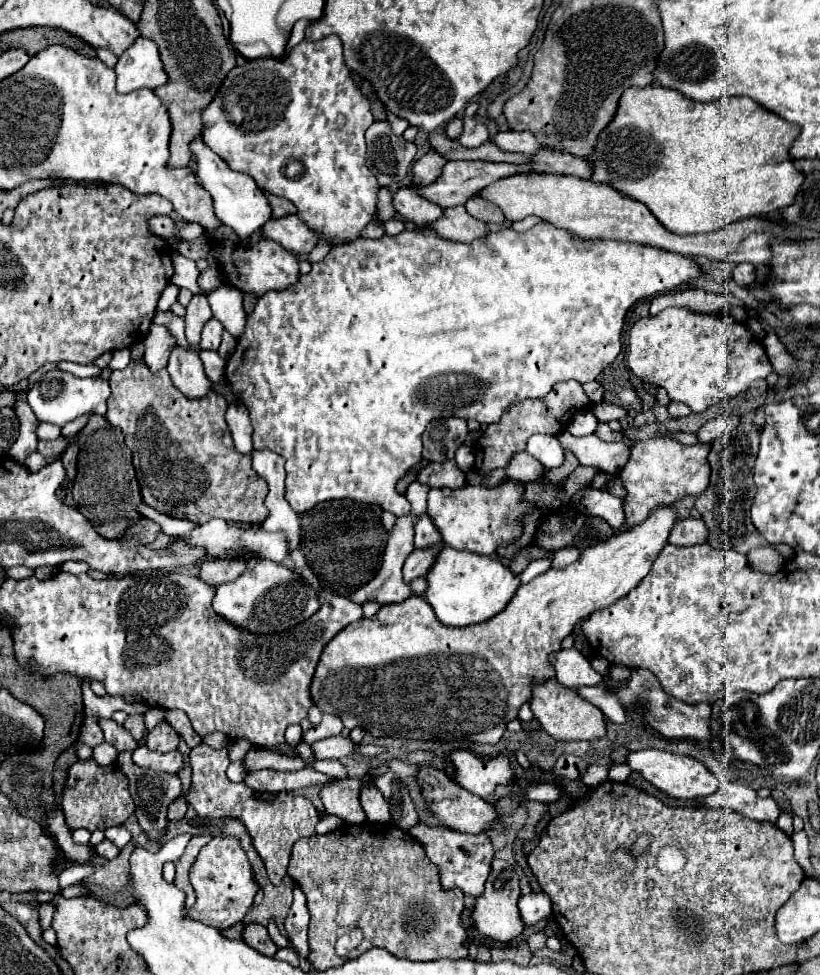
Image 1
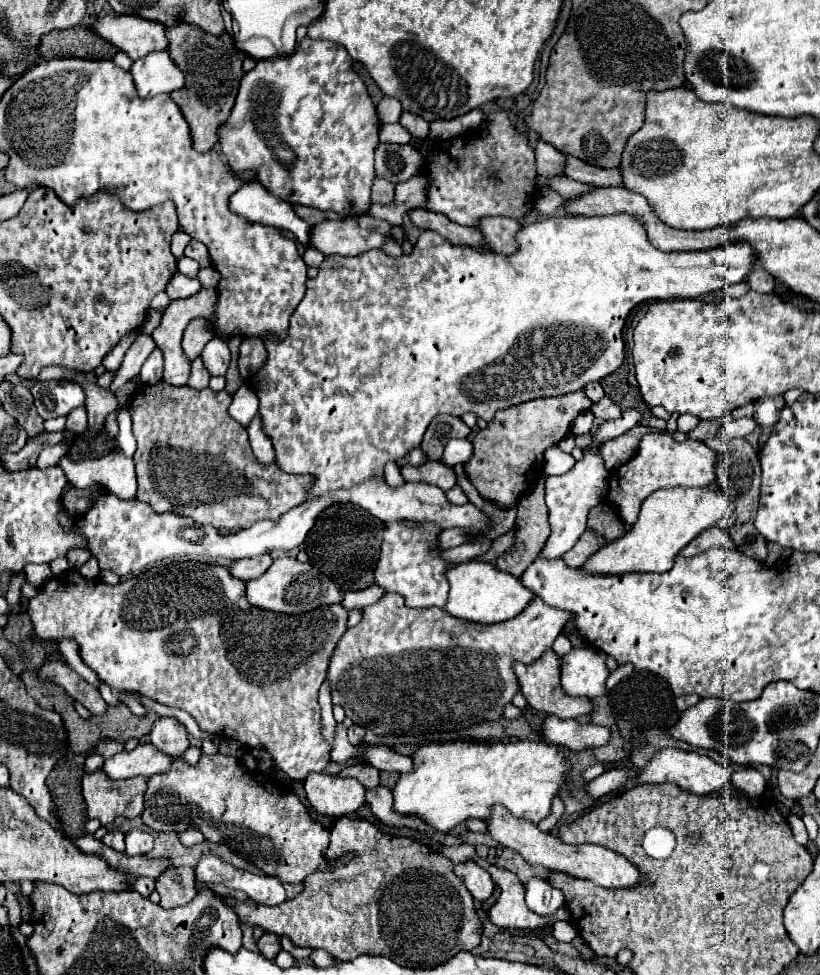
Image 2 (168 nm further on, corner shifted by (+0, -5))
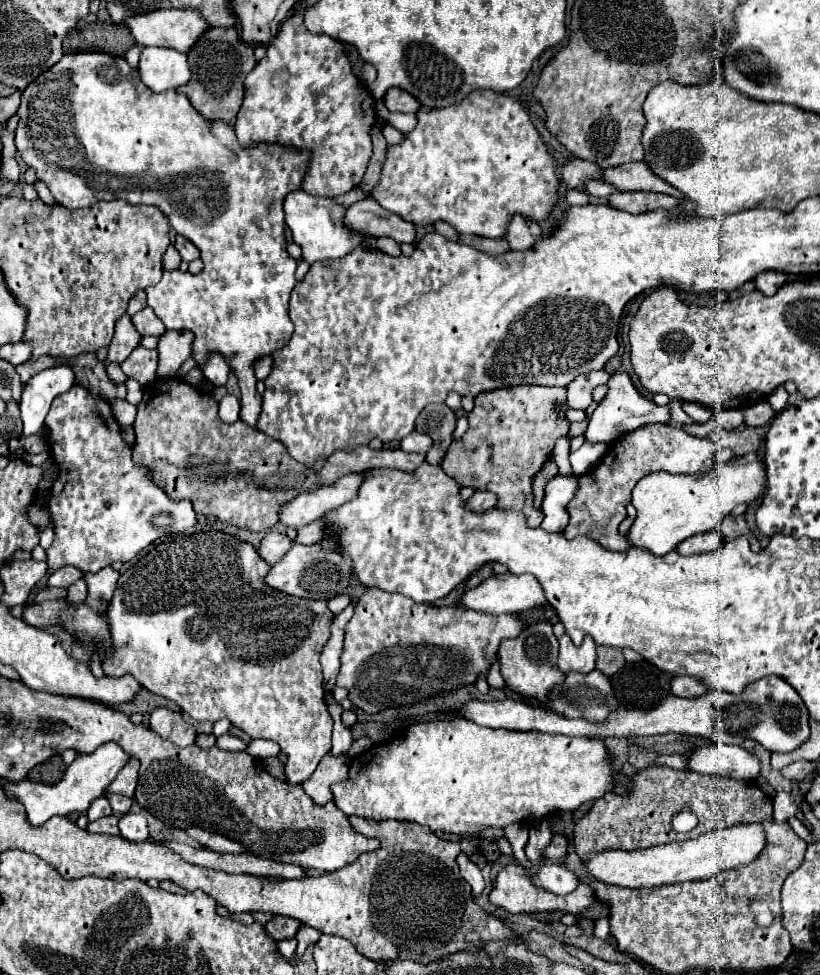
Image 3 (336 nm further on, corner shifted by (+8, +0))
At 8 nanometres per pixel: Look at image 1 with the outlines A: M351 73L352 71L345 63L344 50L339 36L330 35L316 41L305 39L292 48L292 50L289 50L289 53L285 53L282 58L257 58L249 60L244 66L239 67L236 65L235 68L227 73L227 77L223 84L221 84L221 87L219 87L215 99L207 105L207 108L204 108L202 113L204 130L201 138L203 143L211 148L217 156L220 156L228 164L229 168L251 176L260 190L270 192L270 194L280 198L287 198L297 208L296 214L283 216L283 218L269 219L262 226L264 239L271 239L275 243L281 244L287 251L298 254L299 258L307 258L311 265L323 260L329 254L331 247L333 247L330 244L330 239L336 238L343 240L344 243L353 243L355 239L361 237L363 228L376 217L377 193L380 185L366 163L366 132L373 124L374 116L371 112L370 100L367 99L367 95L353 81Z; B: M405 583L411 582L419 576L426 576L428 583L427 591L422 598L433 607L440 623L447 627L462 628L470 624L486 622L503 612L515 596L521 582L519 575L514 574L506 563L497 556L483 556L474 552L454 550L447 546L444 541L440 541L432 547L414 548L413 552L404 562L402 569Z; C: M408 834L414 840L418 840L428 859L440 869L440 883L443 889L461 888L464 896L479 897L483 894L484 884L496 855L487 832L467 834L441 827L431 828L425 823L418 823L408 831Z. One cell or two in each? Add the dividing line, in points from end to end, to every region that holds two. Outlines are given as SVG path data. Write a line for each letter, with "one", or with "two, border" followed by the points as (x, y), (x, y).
A: two, border (295, 214), (319, 235), (318, 241), (308, 252), (307, 257)
B: two, border (445, 544), (438, 552), (426, 575)
C: one

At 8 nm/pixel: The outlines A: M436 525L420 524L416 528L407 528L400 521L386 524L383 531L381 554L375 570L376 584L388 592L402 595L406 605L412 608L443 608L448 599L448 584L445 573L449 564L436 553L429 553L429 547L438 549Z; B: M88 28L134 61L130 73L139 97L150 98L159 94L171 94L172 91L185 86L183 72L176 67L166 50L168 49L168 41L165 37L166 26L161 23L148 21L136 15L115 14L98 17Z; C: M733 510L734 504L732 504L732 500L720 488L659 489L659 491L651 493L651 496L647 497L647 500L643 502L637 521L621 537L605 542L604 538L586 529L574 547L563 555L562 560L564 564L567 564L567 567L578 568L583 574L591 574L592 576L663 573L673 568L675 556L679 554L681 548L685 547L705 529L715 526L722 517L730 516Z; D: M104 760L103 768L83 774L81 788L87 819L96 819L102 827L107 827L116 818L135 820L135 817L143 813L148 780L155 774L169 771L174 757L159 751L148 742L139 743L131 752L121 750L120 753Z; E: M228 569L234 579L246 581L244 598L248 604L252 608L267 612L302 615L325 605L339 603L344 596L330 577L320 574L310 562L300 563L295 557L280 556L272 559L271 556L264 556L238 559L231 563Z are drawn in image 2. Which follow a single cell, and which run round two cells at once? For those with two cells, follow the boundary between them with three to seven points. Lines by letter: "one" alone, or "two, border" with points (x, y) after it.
A: one
B: two, border (165, 50), (153, 50), (134, 62)
C: two, border (606, 542), (591, 554), (577, 567)
D: two, border (103, 767), (104, 772), (111, 779), (124, 779), (139, 775), (147, 780)
E: two, border (273, 559), (258, 577), (246, 582)

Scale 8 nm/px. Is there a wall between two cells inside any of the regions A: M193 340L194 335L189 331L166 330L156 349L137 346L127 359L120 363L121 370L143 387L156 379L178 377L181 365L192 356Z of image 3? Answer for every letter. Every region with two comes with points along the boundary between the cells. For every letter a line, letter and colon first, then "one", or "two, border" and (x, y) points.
A: two, border (157, 349), (156, 364), (156, 378)

